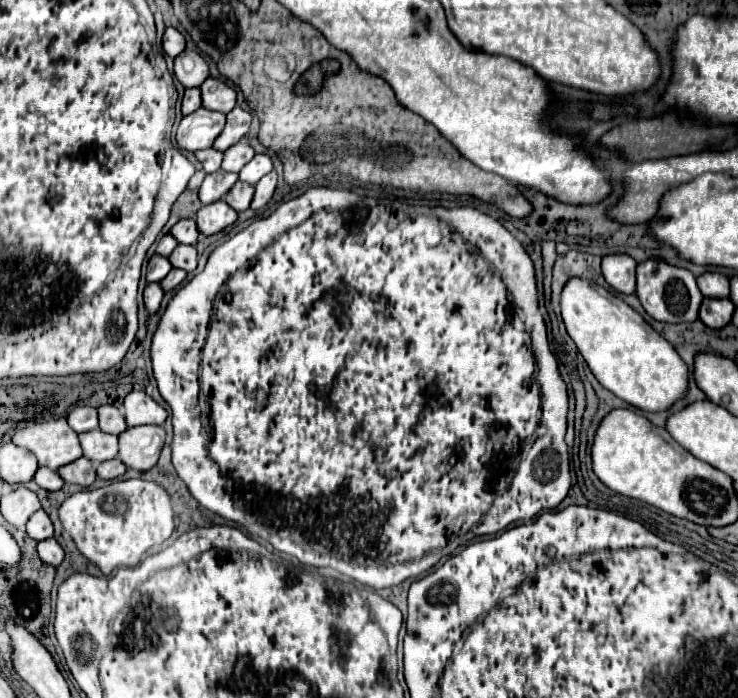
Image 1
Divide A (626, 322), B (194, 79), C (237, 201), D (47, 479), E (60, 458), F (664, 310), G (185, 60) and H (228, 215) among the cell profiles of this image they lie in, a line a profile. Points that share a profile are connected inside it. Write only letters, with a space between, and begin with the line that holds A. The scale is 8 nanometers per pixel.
A
B G
C
D
E
F
H

